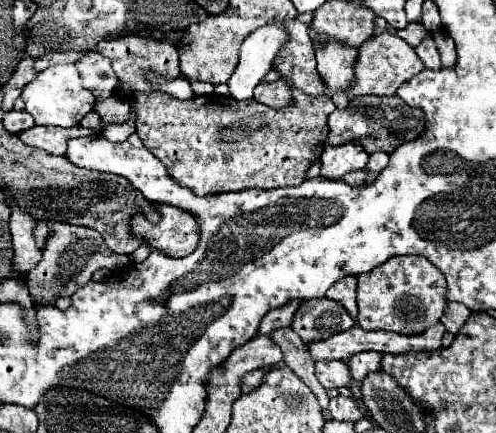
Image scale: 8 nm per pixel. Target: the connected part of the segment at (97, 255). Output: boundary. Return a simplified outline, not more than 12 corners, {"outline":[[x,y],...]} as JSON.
{"outline":[[54,222],[26,284],[34,306],[72,296],[112,254],[96,230]]}

